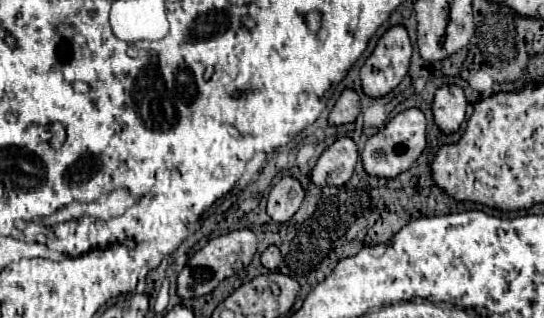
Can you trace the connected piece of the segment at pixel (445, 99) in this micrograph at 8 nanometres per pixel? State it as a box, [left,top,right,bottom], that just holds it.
[433,86,465,134]

